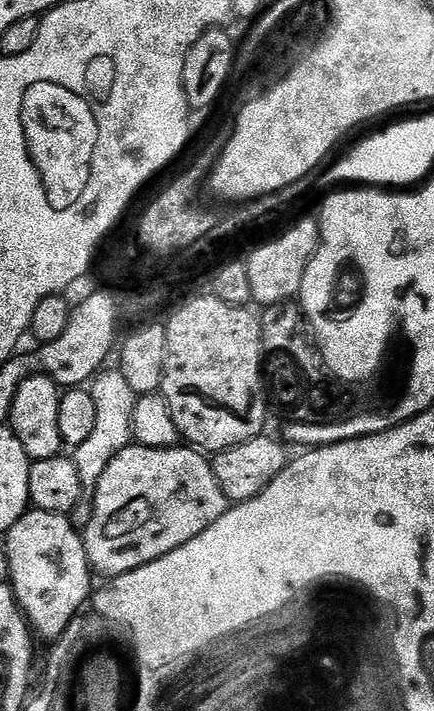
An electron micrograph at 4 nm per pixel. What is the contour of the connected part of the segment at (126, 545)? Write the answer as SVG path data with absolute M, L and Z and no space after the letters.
M135 442L129 443L128 447L121 449L121 451L109 461L106 468L102 470L102 474L97 478L94 485L94 491L96 491L96 493L92 496L92 513L88 516L88 525L86 525L85 528L82 528L84 549L88 555L89 565L91 565L97 573L105 572L105 577L108 578L121 576L127 572L133 572L135 568L141 568L142 565L149 564L152 560L157 560L159 556L165 556L167 552L173 552L178 546L191 544L193 538L200 534L202 530L213 527L216 521L220 519L220 515L227 512L230 507L230 501L224 497L222 486L218 486L218 478L214 478L211 459L209 459L205 453L191 446L147 448L146 446L142 446Z

